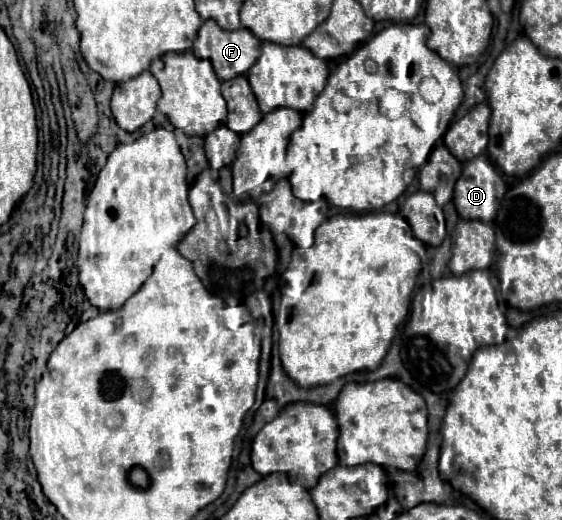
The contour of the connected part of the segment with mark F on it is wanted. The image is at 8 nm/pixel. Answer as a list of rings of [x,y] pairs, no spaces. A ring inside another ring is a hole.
[[[208,19],[208,21],[202,23],[192,50],[196,57],[206,57],[212,63],[212,67],[214,67],[214,71],[216,71],[220,81],[228,81],[228,79],[234,79],[238,75],[244,75],[252,67],[252,63],[260,55],[260,39],[256,39],[248,29],[224,31],[224,29],[220,29],[216,25],[216,21]]]

